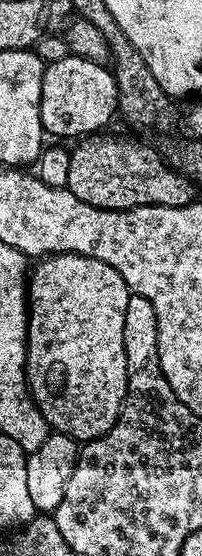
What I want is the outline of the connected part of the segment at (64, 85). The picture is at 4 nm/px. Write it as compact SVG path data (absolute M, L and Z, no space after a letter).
M72 56L46 65L41 93L41 129L46 135L54 134L57 140L81 140L104 131L101 129L117 113L117 85L109 66Z

